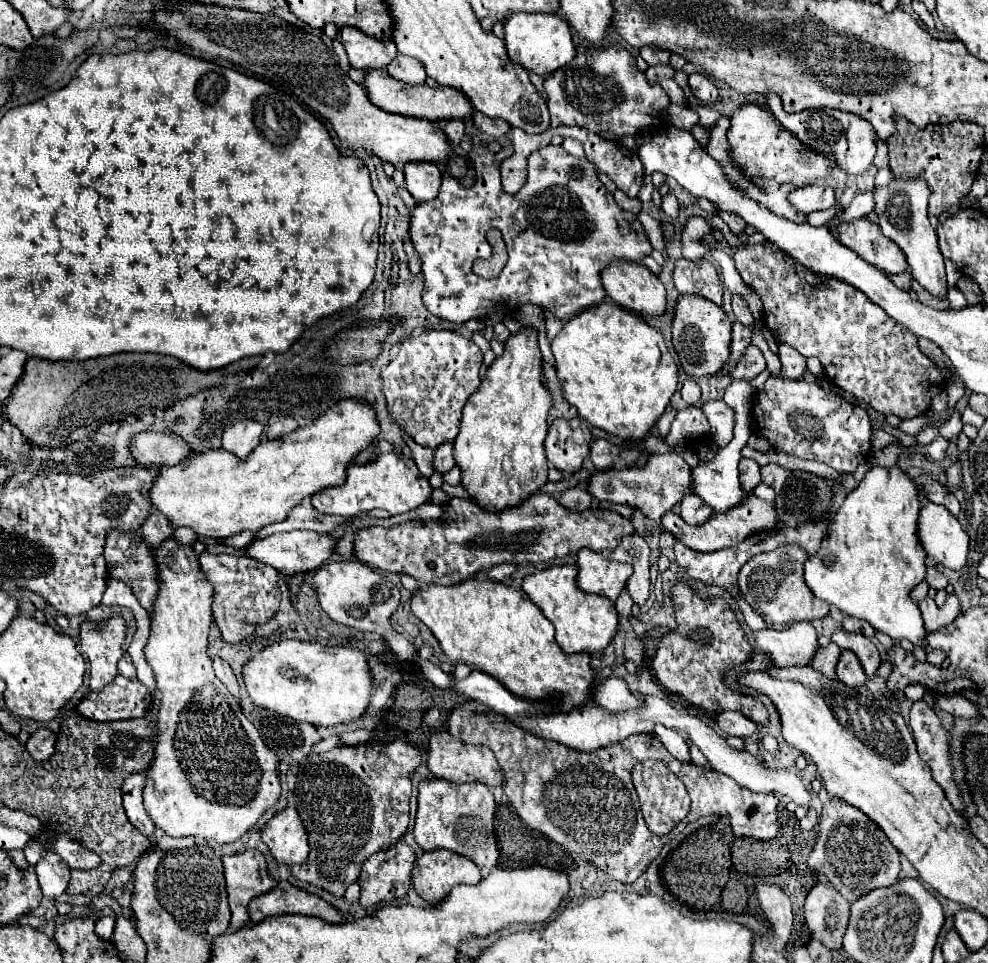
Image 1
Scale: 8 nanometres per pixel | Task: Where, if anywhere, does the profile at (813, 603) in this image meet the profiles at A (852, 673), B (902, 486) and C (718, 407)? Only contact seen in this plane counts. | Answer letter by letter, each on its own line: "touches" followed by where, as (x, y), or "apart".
A: apart
B: touches (810, 588)
C: apart

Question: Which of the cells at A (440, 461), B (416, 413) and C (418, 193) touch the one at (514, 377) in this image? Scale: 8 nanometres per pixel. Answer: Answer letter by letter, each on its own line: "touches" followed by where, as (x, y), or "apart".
A: touches (453, 453)
B: touches (465, 403)
C: apart

